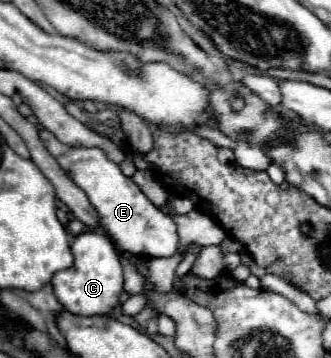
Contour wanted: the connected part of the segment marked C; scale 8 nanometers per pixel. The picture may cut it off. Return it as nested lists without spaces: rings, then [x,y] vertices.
[[[85,231],[73,239],[71,251],[75,257],[73,267],[55,273],[55,277],[51,281],[57,301],[69,313],[77,313],[83,317],[95,317],[95,315],[107,317],[107,315],[111,315],[113,309],[121,305],[119,297],[123,293],[123,269],[121,269],[119,253],[115,251],[113,243],[101,233]]]

